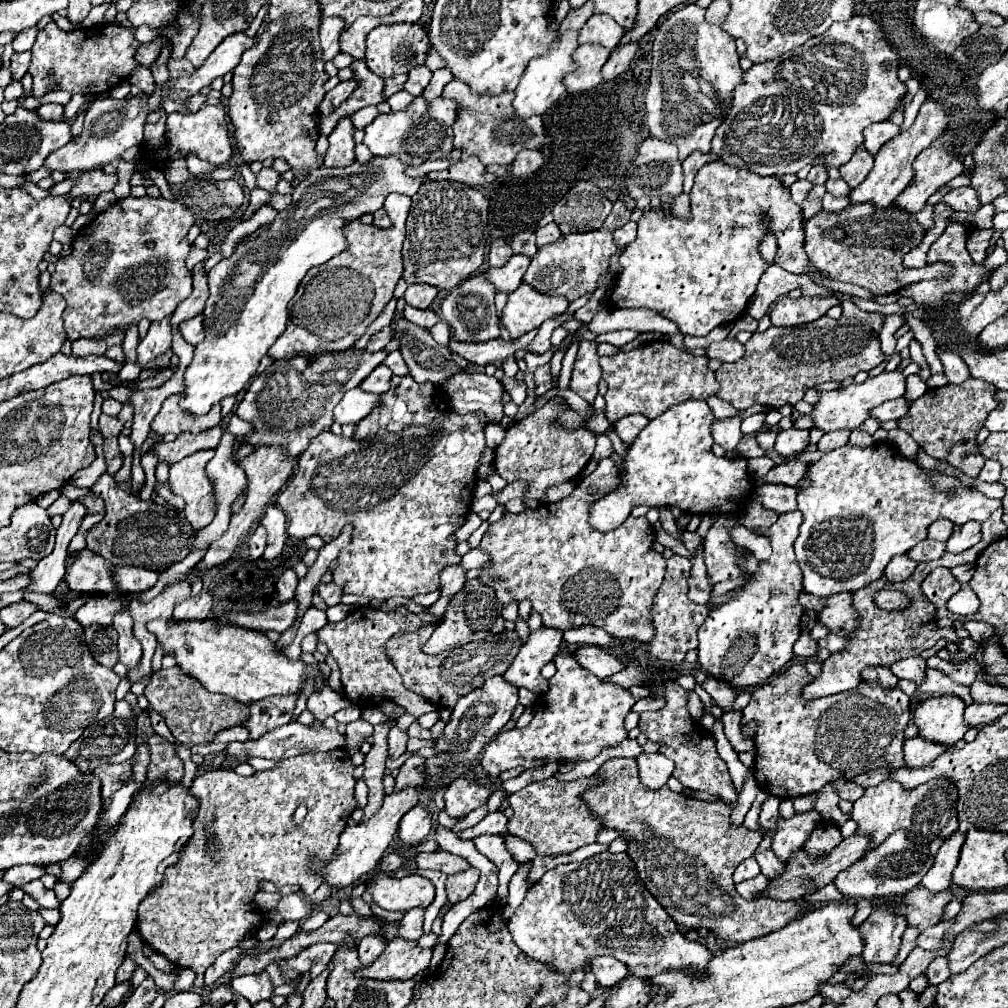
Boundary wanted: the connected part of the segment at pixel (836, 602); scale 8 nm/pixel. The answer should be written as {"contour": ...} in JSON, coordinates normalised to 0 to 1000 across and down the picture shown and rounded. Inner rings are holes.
{"contour":[[[830,587],[826,591],[820,591],[816,605],[811,607],[811,617],[832,631],[848,627],[850,619],[854,617],[854,611],[850,611],[850,605],[846,603],[846,589]]]}

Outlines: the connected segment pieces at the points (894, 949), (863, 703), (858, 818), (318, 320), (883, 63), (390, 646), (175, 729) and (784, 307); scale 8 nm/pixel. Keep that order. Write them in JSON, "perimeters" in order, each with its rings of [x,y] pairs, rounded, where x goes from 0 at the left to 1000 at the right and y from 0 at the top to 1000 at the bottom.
{"perimeters":[[[[866,905],[852,919],[852,925],[858,933],[858,956],[884,956],[894,940],[894,929],[898,921],[898,909],[890,909],[886,905]]],[[[785,659],[781,661],[779,665],[775,665],[771,671],[767,671],[761,679],[755,679],[747,685],[745,688],[745,694],[741,698],[741,702],[737,704],[737,716],[743,716],[743,714],[749,714],[753,720],[753,724],[749,726],[749,760],[747,760],[747,766],[749,766],[749,772],[751,772],[751,778],[757,786],[763,786],[771,792],[789,792],[789,790],[799,790],[799,788],[807,788],[811,786],[816,778],[820,778],[822,774],[830,774],[830,772],[844,772],[844,770],[852,770],[854,766],[862,766],[866,762],[874,762],[874,758],[882,758],[884,762],[894,762],[896,758],[896,724],[904,712],[904,706],[902,706],[902,690],[896,688],[892,683],[874,683],[874,681],[862,681],[858,677],[854,677],[848,685],[842,685],[842,687],[832,687],[832,688],[826,688],[826,690],[820,690],[820,692],[811,692],[811,694],[797,694],[795,692],[796,683],[808,674],[803,671],[799,665],[797,659]]],[[[928,772],[920,778],[914,778],[910,782],[896,784],[892,776],[878,774],[866,782],[860,782],[858,788],[846,796],[844,812],[850,815],[850,827],[862,829],[860,845],[870,841],[884,825],[898,823],[902,827],[902,833],[908,837],[922,837],[928,831],[939,833],[951,819],[949,819],[949,782],[945,776]]],[[[388,191],[381,200],[389,224],[380,228],[350,218],[342,224],[346,246],[330,254],[320,264],[309,266],[295,286],[295,294],[287,300],[287,321],[275,339],[267,345],[271,357],[291,353],[316,353],[318,349],[340,349],[356,337],[366,321],[380,310],[398,276],[398,242],[402,238],[402,218],[408,196]]],[[[846,15],[840,21],[828,22],[820,32],[816,32],[814,36],[807,36],[803,38],[797,46],[789,48],[787,52],[779,52],[779,56],[771,58],[771,60],[761,60],[761,62],[755,62],[755,63],[747,63],[743,69],[737,71],[737,83],[733,83],[727,91],[727,103],[725,103],[725,109],[719,117],[719,121],[711,127],[707,139],[705,139],[705,151],[717,159],[719,163],[723,165],[729,165],[729,167],[739,167],[743,171],[749,171],[753,175],[771,175],[775,177],[777,173],[791,173],[797,165],[805,163],[809,157],[813,155],[818,155],[818,165],[824,167],[824,165],[834,165],[838,163],[846,151],[856,145],[856,127],[860,127],[862,123],[866,121],[874,121],[874,119],[880,119],[882,113],[886,111],[886,107],[890,105],[890,101],[896,97],[898,93],[898,83],[890,77],[890,67],[892,67],[892,60],[890,60],[890,54],[882,48],[880,40],[876,38],[876,32],[872,28],[872,24],[864,19],[860,15]]],[[[422,619],[422,623],[414,623],[414,627],[394,627],[394,631],[388,631],[384,637],[384,651],[390,655],[394,667],[398,669],[402,683],[408,683],[436,702],[449,702],[457,690],[465,688],[469,683],[477,683],[481,673],[501,669],[517,643],[513,629],[499,625],[497,629],[485,631],[481,635],[465,637],[445,647],[426,651],[420,649],[418,641],[431,625],[432,620]]],[[[176,661],[152,667],[150,677],[144,681],[144,692],[148,694],[148,700],[164,712],[170,728],[186,740],[209,736],[217,724],[235,720],[247,710],[247,702],[243,698],[235,698],[235,694],[227,694],[227,690],[203,687],[191,671],[184,671]]],[[[777,294],[765,308],[763,315],[769,323],[793,323],[809,319],[811,315],[818,313],[818,310],[832,302],[830,296],[783,296]]]]}

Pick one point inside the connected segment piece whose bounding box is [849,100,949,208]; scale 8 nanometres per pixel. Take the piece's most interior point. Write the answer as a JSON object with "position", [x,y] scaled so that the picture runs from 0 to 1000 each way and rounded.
{"position":[885,170]}

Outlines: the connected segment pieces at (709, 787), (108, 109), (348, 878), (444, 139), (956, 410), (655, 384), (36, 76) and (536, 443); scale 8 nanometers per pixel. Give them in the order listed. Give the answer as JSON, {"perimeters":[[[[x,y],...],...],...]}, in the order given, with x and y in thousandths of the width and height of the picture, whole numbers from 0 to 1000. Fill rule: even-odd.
{"perimeters":[[[[658,675],[660,683],[660,700],[652,706],[646,706],[646,710],[636,710],[634,712],[634,722],[642,730],[644,736],[654,738],[654,746],[666,752],[672,762],[668,764],[668,770],[684,784],[697,784],[707,790],[717,792],[719,796],[729,796],[731,794],[731,784],[729,778],[721,766],[721,758],[715,754],[711,748],[711,736],[707,728],[697,722],[695,718],[689,718],[689,714],[684,710],[680,696],[682,696],[682,687],[668,675]]],[[[110,95],[106,97],[96,97],[88,103],[86,113],[84,113],[84,125],[82,131],[78,135],[74,135],[68,143],[64,143],[63,147],[59,147],[57,151],[51,151],[45,159],[45,167],[49,167],[51,171],[61,169],[63,173],[70,171],[70,169],[88,169],[100,163],[112,163],[116,167],[116,185],[112,190],[116,196],[126,196],[128,194],[128,179],[134,173],[134,163],[126,163],[124,159],[120,159],[120,153],[130,147],[130,145],[138,145],[142,141],[142,123],[146,121],[146,101],[138,101],[136,97],[128,97],[128,99],[112,99]]],[[[404,780],[394,788],[382,790],[382,796],[380,796],[378,804],[374,806],[374,810],[370,810],[368,813],[364,813],[360,817],[348,817],[340,823],[336,839],[334,839],[334,845],[336,845],[334,849],[328,849],[326,853],[314,853],[314,849],[307,849],[307,861],[311,861],[311,865],[314,865],[314,869],[318,869],[318,873],[322,877],[326,877],[330,883],[340,883],[340,881],[360,873],[376,859],[380,845],[384,843],[384,839],[388,837],[388,833],[394,825],[396,813],[412,798],[414,798],[414,782],[412,780]]],[[[412,97],[406,109],[376,113],[364,127],[362,127],[362,145],[372,155],[392,155],[400,163],[418,163],[422,159],[443,157],[447,151],[447,125],[453,119],[453,101],[443,97],[434,97],[422,103],[418,97]]],[[[961,375],[955,381],[922,385],[914,395],[904,401],[902,409],[892,417],[892,425],[904,431],[906,437],[914,444],[918,444],[922,452],[939,456],[943,462],[947,462],[961,474],[969,474],[977,460],[977,454],[971,450],[969,431],[981,409],[991,403],[991,399],[987,397],[987,389],[989,385],[985,381],[967,375]]],[[[662,337],[642,339],[624,349],[614,349],[610,353],[598,353],[598,377],[602,379],[602,417],[608,421],[624,411],[638,411],[644,417],[658,411],[664,403],[682,399],[682,397],[701,397],[711,391],[713,381],[709,369],[701,363],[701,353],[688,353],[676,349]]],[[[49,22],[39,30],[33,44],[33,60],[29,63],[29,73],[33,75],[31,95],[43,97],[51,85],[59,85],[59,89],[66,89],[70,93],[106,93],[140,65],[134,60],[138,46],[134,28],[124,28],[114,22],[92,28],[74,28],[70,32],[63,32],[55,22]]],[[[547,395],[539,405],[531,407],[517,419],[509,419],[501,429],[501,437],[491,444],[491,466],[495,468],[495,472],[505,480],[511,476],[523,478],[523,488],[519,496],[541,494],[547,482],[570,476],[570,472],[574,472],[580,460],[586,456],[590,444],[590,431],[580,429],[580,425],[557,425],[557,421],[553,421],[553,413],[557,413],[561,405],[561,395]]]]}

